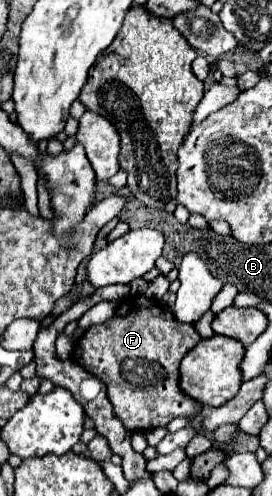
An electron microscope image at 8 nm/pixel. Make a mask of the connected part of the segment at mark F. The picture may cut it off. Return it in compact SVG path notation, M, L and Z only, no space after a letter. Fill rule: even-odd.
M136 295L136 297L126 297L118 303L118 309L112 319L92 325L86 329L84 337L76 343L74 347L74 361L84 367L90 375L98 377L100 381L106 383L106 395L108 401L114 407L114 415L122 421L126 431L148 431L154 427L164 427L168 425L174 417L194 417L198 409L202 409L194 399L188 399L180 387L178 387L178 365L182 357L200 343L200 335L194 329L194 325L186 325L176 321L172 311L162 309L160 303L148 303L146 297Z

